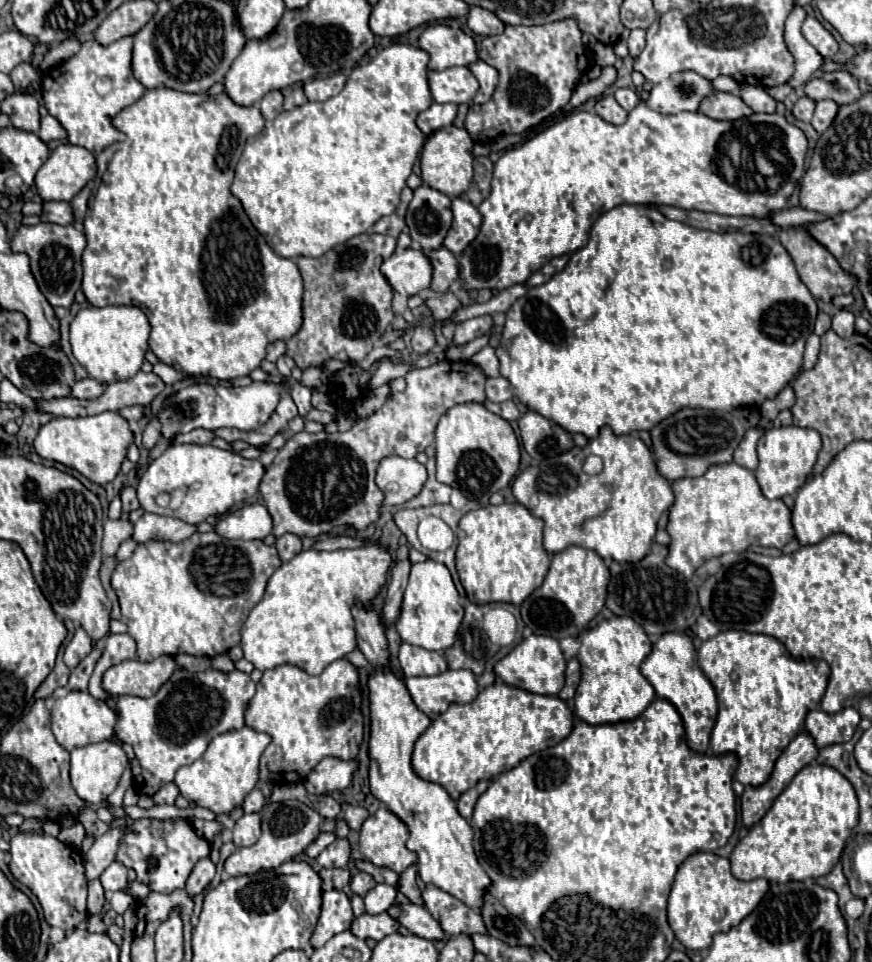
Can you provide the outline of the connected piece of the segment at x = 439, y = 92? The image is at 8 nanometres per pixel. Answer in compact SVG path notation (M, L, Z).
M468 67L430 71L428 83L436 103L470 103L478 91L478 81Z

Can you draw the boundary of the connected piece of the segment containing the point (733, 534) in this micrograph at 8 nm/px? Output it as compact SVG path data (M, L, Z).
M736 463L712 465L700 477L684 477L672 483L674 505L668 513L668 557L666 565L686 579L710 557L740 553L750 545L782 549L794 537L792 513L782 499L766 499L754 481L754 473Z

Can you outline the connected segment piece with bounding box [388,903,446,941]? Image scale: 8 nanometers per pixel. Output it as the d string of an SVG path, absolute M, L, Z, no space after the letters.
M394 903L388 909L388 915L392 919L396 919L400 925L404 925L410 933L424 937L424 939L436 939L436 941L446 941L446 935L442 933L438 921L434 921L434 917L422 907L422 905L414 905L414 903Z

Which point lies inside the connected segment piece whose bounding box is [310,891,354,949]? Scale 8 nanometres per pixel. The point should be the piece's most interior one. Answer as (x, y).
(336, 917)

